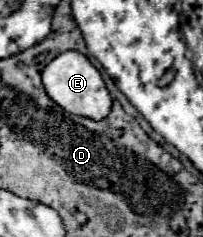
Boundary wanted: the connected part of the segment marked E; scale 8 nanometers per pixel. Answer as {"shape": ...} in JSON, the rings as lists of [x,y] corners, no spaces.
{"shape":[[[64,51],[54,57],[42,69],[42,83],[52,101],[56,101],[64,111],[90,119],[104,119],[110,113],[112,97],[102,81],[100,71],[78,51]]]}

